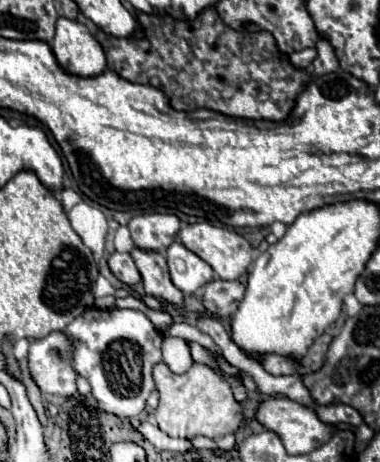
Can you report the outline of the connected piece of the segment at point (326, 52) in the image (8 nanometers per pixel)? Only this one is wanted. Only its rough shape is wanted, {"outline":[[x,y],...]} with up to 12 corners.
{"outline":[[325,37],[317,41],[317,75],[339,69],[333,45]]}

